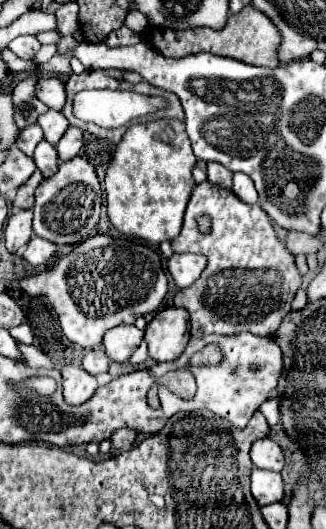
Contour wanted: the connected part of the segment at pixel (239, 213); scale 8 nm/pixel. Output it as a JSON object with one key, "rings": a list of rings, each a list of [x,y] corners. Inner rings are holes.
{"rings":[[[201,182],[193,186],[191,200],[187,204],[185,222],[181,234],[171,242],[176,253],[197,252],[209,258],[207,268],[201,278],[185,290],[179,290],[175,296],[175,306],[183,306],[191,314],[191,336],[199,338],[205,334],[237,334],[237,332],[253,332],[259,336],[273,336],[283,316],[291,312],[291,302],[295,292],[301,286],[301,272],[295,266],[295,258],[289,254],[287,246],[277,238],[277,232],[269,220],[269,216],[261,210],[259,204],[241,202],[231,190],[225,190],[213,182]],[[207,214],[213,220],[211,234],[201,234],[197,228],[197,216]]]}

